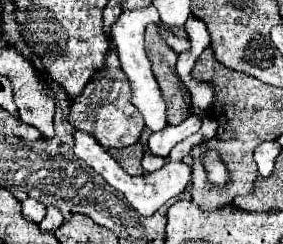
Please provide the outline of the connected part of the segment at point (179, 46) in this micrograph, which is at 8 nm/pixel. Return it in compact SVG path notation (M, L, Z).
M157 24L157 28L159 28L159 34L163 36L163 40L167 42L167 46L171 46L177 54L191 50L191 40L189 40L189 38L181 38L181 36L173 34L173 32L171 32L167 26L163 26L163 24Z

